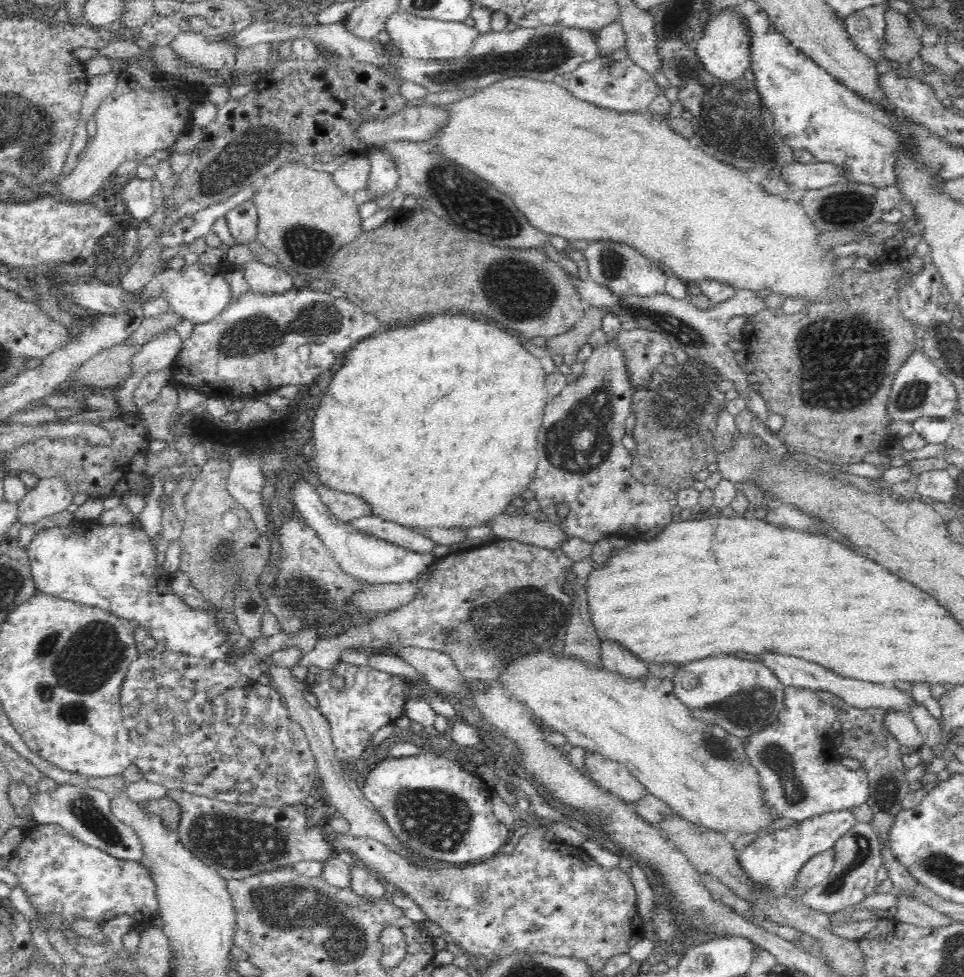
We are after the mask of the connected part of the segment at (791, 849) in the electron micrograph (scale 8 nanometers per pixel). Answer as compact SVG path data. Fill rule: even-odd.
M851 808L818 814L812 818L803 820L789 826L786 829L773 830L765 834L759 834L739 856L739 861L746 869L750 878L766 887L772 895L782 895L795 880L799 870L816 854L832 848L851 828L856 826L859 820Z

